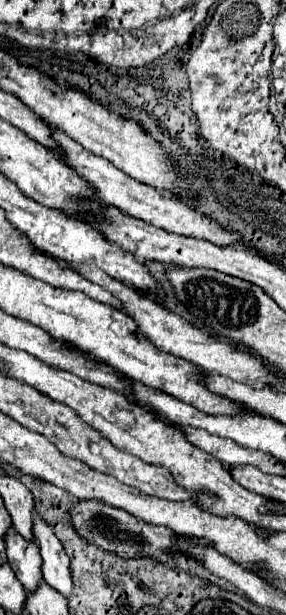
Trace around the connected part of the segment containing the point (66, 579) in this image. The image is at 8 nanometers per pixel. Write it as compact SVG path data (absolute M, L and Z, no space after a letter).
M34 518L34 536L44 560L42 564L44 582L50 584L60 594L64 594L66 598L70 598L74 592L74 580L70 572L70 558L66 556L62 542L56 538L52 528L42 518Z

